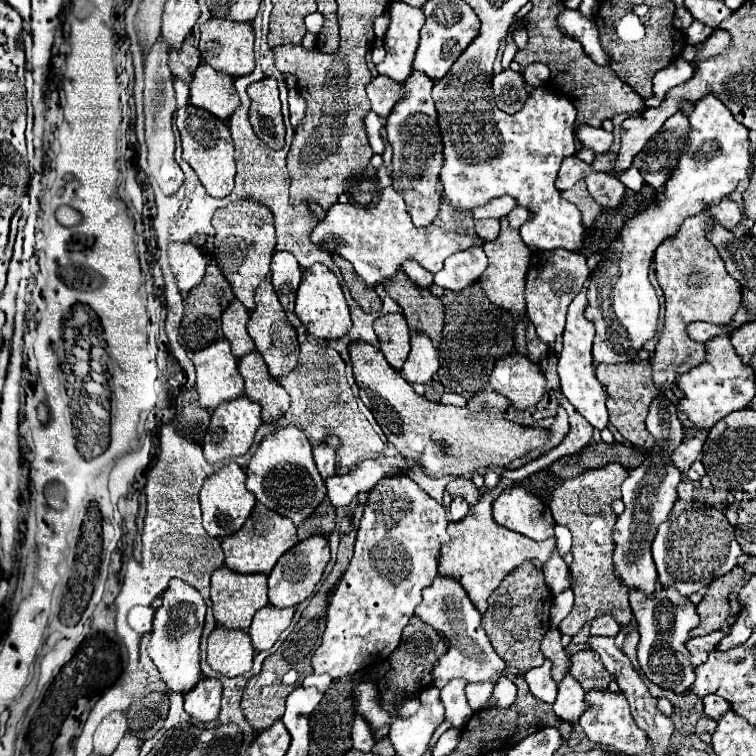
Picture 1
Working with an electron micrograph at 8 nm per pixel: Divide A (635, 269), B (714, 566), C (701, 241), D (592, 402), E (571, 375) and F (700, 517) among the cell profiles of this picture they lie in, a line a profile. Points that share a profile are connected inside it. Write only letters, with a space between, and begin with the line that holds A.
A
B F
C
D E

